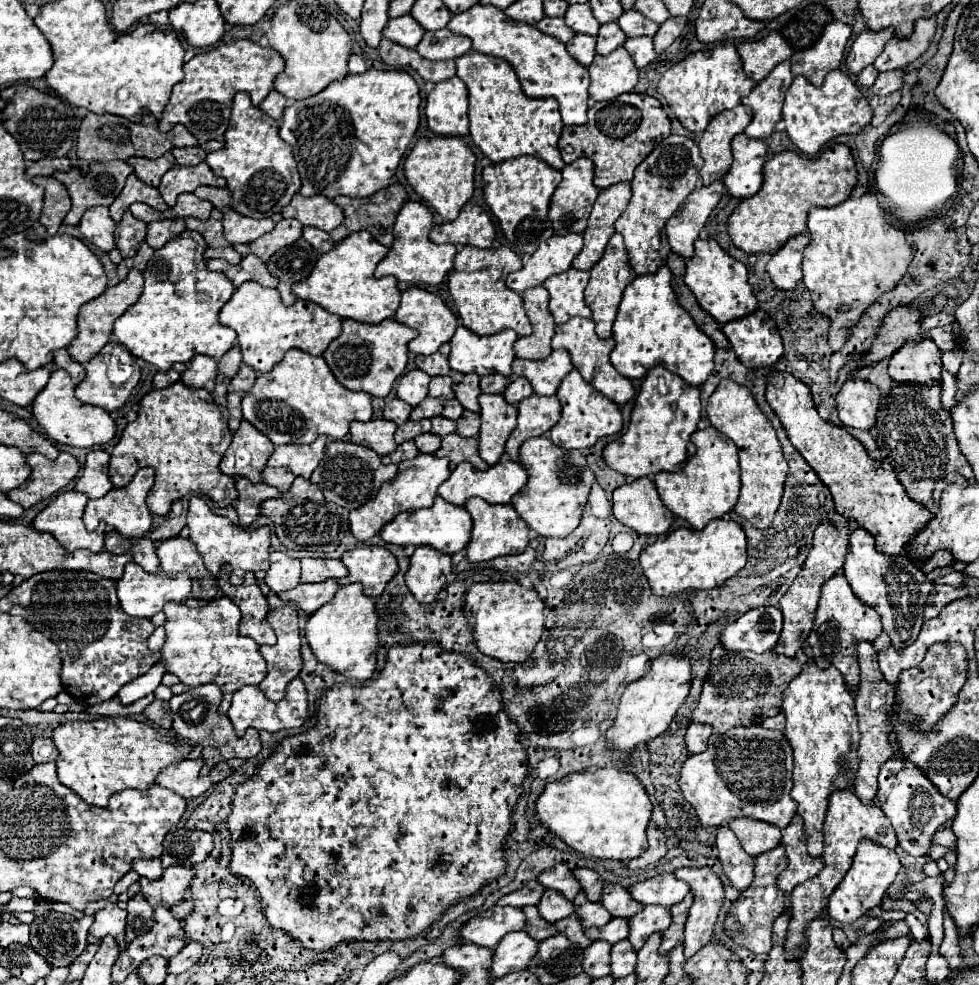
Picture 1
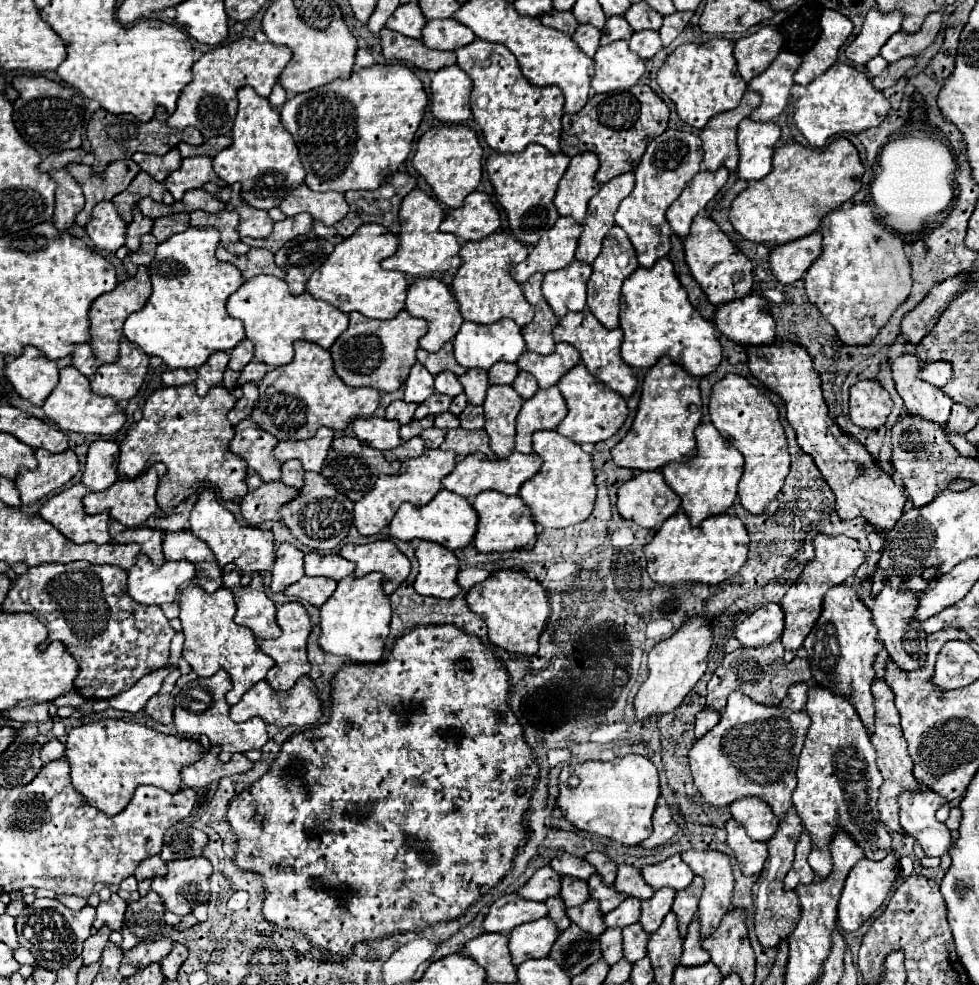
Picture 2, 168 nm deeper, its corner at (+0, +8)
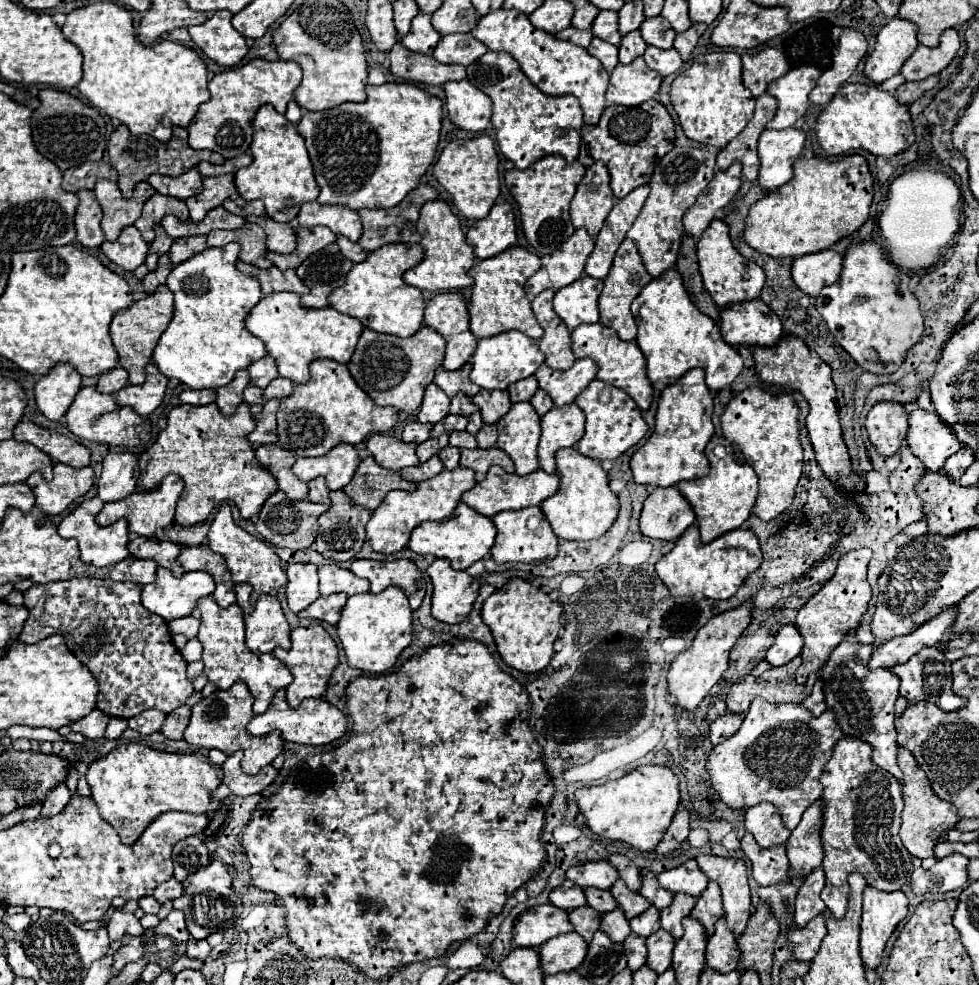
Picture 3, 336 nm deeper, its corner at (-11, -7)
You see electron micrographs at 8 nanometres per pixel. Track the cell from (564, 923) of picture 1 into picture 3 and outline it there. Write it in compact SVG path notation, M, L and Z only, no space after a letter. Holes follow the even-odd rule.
M621 908L613 910L613 912L607 912L601 920L601 930L609 934L609 938L613 942L623 942L629 934L631 934L631 928L629 928L629 920L625 918L625 912Z

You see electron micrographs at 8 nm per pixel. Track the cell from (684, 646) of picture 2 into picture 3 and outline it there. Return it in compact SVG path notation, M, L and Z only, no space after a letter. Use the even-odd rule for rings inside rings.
M747 600L733 610L713 616L697 632L691 648L681 652L673 660L667 680L669 680L669 694L677 700L675 702L677 706L681 706L685 710L693 710L705 696L709 696L709 690L721 680L723 672L729 668L729 650L735 646L735 642L743 634L743 630L751 624L751 610L753 610L753 600Z

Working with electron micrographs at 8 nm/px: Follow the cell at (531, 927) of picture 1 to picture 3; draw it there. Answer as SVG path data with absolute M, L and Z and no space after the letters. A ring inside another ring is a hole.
M583 906L583 908L571 910L569 920L571 920L571 924L575 926L575 932L581 934L587 942L591 942L593 934L599 930L599 924L601 924L601 912L593 910L593 908L589 908L589 906Z

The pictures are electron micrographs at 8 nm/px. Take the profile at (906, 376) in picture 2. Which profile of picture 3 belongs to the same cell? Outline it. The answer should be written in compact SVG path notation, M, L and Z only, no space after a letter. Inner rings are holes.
M921 408L909 414L907 446L911 448L911 454L917 456L931 472L943 470L947 458L961 448L951 428L947 428L935 412Z

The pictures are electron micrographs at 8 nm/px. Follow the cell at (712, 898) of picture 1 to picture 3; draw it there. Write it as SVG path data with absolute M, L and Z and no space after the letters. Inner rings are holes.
M699 854L695 860L699 868L709 876L709 880L715 880L721 886L727 926L737 936L741 936L753 914L745 862L739 858L721 858L709 854Z

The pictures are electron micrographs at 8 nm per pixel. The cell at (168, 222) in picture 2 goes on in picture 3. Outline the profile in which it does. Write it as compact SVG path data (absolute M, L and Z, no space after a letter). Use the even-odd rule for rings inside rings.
M189 236L189 238L179 238L173 242L169 258L173 264L181 264L189 260L191 256L199 254L201 250L207 248L207 236Z

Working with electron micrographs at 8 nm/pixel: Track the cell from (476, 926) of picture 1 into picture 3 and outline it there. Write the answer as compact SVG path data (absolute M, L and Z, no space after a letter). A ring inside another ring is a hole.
M543 904L523 912L519 920L515 920L513 942L525 948L539 948L549 938L567 934L571 930L573 930L573 924L569 922L567 910L561 910L553 904Z

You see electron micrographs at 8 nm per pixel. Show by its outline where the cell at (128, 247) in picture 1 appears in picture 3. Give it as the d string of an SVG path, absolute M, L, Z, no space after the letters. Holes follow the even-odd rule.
M155 226L155 234L157 234L157 238L155 238L153 244L149 246L149 256L147 256L147 260L145 260L145 264L147 264L149 270L157 270L157 260L159 260L159 256L167 254L169 248L171 248L171 244L173 244L173 238L167 236L167 232L165 232L161 226Z

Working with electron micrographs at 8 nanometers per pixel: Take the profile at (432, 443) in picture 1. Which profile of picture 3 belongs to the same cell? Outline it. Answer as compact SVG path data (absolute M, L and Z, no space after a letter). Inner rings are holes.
M447 446L443 448L443 452L439 454L441 462L445 464L447 470L455 470L459 468L459 448L453 448L453 446Z

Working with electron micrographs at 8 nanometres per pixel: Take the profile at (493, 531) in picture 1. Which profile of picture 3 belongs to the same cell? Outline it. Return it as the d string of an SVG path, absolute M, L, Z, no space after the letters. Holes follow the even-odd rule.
M529 506L523 510L505 510L493 518L497 526L497 538L491 548L495 562L541 562L557 556L559 538L553 534L545 514L539 506Z

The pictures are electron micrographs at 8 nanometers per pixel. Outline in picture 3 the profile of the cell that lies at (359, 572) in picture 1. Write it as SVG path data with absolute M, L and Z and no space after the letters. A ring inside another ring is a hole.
M353 560L351 572L359 578L367 578L371 582L371 592L381 592L387 586L399 586L409 598L413 610L417 610L425 596L425 578L419 568L411 560Z

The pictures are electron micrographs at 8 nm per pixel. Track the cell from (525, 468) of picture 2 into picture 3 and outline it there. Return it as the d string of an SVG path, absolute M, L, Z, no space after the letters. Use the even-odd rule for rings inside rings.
M491 466L485 480L479 482L473 490L467 490L461 496L461 500L465 504L469 504L473 510L477 510L479 514L493 518L495 514L499 514L503 510L521 510L527 506L539 506L543 500L553 496L557 492L557 488L559 488L559 476L557 474L547 474L543 470L537 470L533 474L519 476L519 474L507 474L499 466Z

